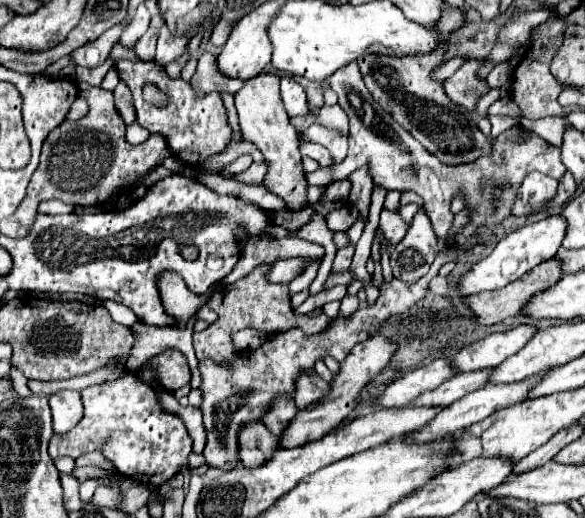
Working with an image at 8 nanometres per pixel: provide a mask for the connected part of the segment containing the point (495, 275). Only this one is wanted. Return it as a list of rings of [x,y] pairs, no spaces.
[[[558,213],[558,215],[550,215],[546,219],[540,219],[536,223],[528,223],[524,227],[508,233],[488,257],[474,263],[472,269],[460,279],[460,293],[464,297],[468,297],[468,295],[474,295],[480,291],[500,289],[500,287],[520,279],[524,273],[532,271],[542,261],[548,261],[556,255],[556,251],[560,249],[564,237],[566,237],[566,227],[568,227],[566,217]]]

